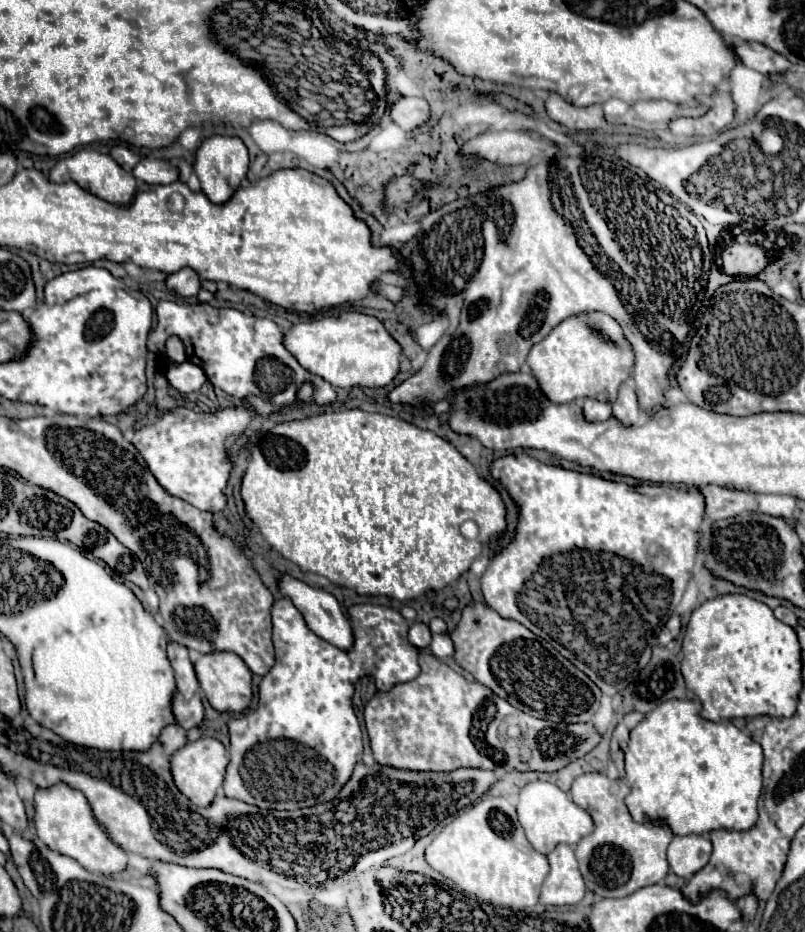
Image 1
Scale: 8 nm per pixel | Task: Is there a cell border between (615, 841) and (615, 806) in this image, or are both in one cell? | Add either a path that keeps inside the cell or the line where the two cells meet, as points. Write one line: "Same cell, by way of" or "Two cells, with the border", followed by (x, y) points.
Same cell, by way of (619, 839)

